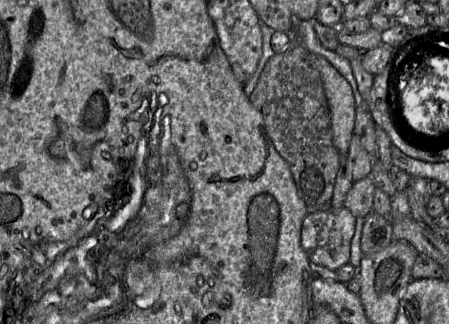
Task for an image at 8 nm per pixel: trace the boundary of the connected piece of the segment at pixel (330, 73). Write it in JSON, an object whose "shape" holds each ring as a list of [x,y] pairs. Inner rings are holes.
{"shape":[[[311,55],[310,65],[312,65],[320,73],[323,82],[324,93],[330,110],[332,142],[333,145],[338,150],[339,154],[341,155],[341,167],[342,167],[342,160],[345,159],[347,156],[351,138],[354,132],[356,105],[353,96],[353,91],[349,82],[324,57],[320,55]]]}

